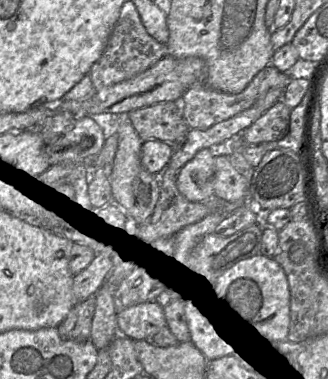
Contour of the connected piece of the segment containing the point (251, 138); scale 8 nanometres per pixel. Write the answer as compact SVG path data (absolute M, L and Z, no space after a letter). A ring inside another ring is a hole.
M282 100L277 101L242 132L244 144L274 145L287 134L291 111Z

